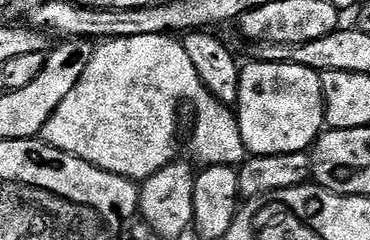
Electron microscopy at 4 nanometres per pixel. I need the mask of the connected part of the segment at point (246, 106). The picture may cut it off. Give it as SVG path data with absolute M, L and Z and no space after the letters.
M253 60L251 64L245 64L241 68L238 99L234 106L238 131L242 135L245 150L254 157L308 153L326 129L320 73L310 67L293 65L291 61Z

